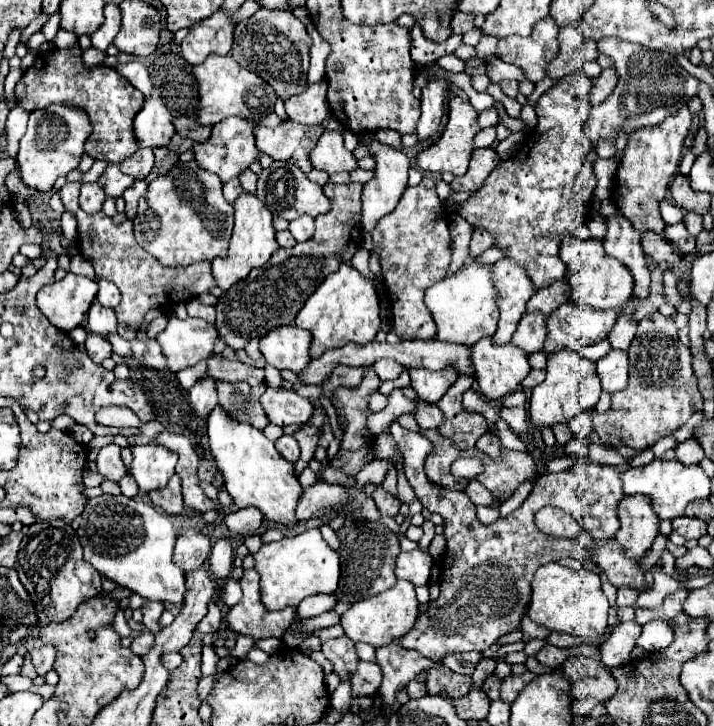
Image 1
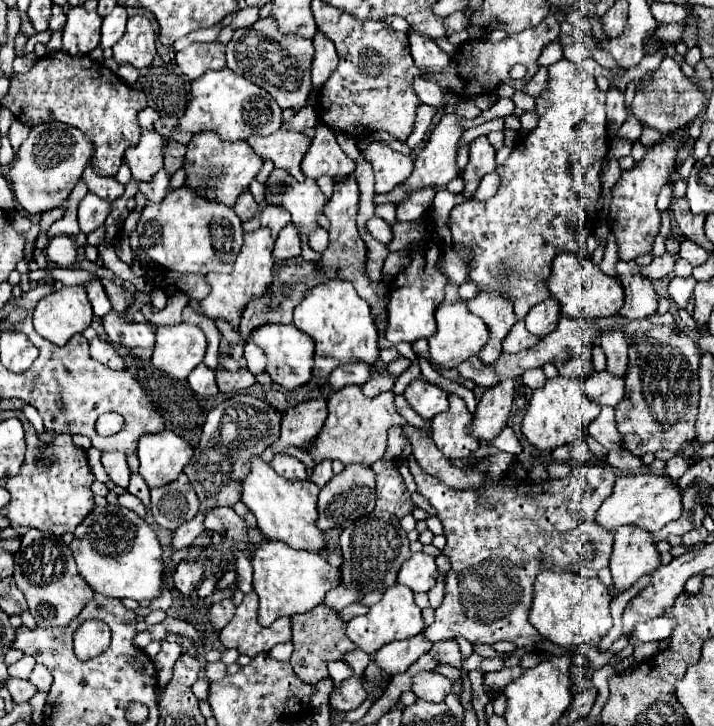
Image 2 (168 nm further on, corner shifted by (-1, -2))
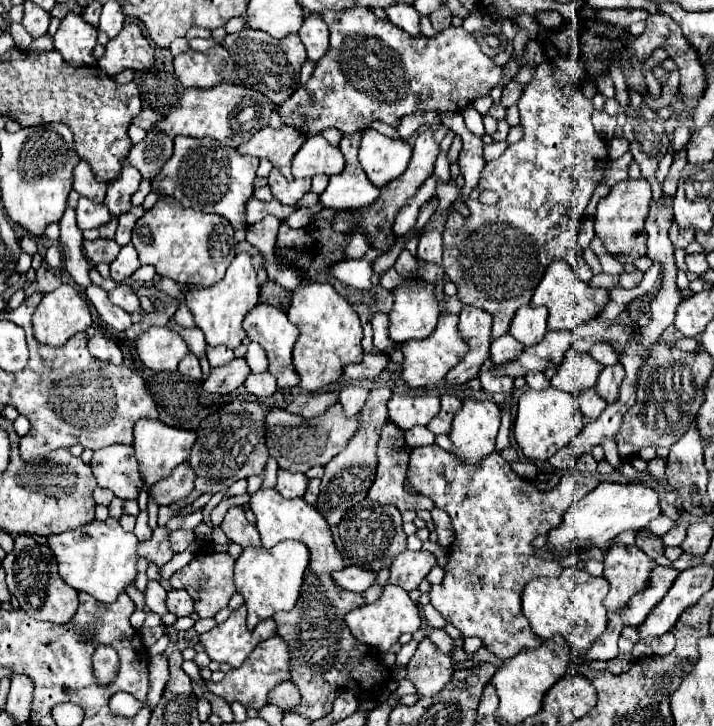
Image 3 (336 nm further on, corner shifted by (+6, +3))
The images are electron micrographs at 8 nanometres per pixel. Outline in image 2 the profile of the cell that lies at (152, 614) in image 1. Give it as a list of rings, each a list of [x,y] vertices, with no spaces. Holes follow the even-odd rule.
[[[162,641],[160,653],[154,657],[154,665],[158,669],[158,687],[160,689],[164,689],[168,685],[168,681],[172,679],[172,667],[180,655],[182,655],[182,647],[178,643]]]

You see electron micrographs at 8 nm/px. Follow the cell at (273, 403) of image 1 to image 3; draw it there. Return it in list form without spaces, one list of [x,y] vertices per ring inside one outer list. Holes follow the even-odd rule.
[[[269,372],[249,374],[249,378],[245,380],[245,388],[247,388],[249,394],[255,394],[257,398],[263,398],[263,396],[271,396],[277,390],[277,382]]]

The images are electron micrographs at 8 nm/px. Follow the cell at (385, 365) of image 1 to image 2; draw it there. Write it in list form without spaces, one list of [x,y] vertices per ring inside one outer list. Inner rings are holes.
[[[372,375],[364,385],[362,385],[362,393],[366,397],[376,397],[384,391],[392,391],[394,387],[394,379],[392,377],[382,377],[382,375]]]

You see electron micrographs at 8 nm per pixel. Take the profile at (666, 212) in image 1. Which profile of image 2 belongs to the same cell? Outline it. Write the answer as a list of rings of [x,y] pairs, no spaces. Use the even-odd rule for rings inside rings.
[[[672,179],[666,183],[666,187],[662,187],[662,191],[660,191],[660,195],[658,195],[658,209],[660,211],[666,211],[666,207],[670,205],[670,199],[672,199],[672,187],[674,183],[672,183]]]

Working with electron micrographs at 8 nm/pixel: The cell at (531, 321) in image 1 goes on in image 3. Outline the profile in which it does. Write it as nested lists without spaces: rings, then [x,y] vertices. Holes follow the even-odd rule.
[[[503,334],[499,340],[493,340],[491,344],[491,360],[495,364],[503,364],[507,360],[517,358],[523,352],[523,346],[519,342],[515,342],[515,338],[511,338],[511,334]]]

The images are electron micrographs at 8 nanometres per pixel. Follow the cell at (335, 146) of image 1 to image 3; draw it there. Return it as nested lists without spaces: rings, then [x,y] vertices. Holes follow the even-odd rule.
[[[321,134],[307,136],[299,154],[293,158],[293,176],[311,178],[315,174],[339,174],[345,166],[345,158],[339,148],[331,146]]]

